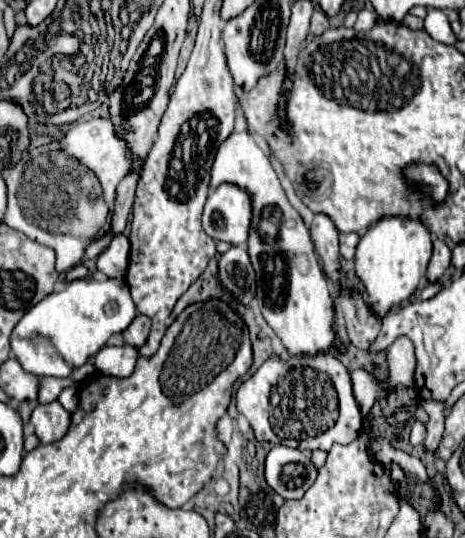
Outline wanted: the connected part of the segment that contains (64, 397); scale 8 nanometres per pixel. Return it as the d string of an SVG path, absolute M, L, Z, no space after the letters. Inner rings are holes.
M75 386L65 388L65 390L59 394L57 400L61 402L61 406L63 406L67 412L75 412L75 410L77 410L77 388L75 388Z

